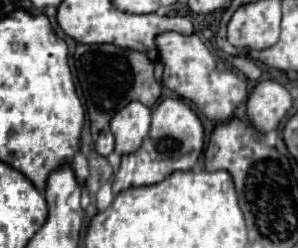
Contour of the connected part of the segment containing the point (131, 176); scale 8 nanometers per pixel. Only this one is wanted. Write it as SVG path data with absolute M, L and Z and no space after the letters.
M163 99L153 111L151 131L147 139L143 139L141 147L135 153L121 157L121 165L113 177L113 195L127 187L159 183L173 171L189 171L203 151L203 139L203 125L195 111L181 99Z

